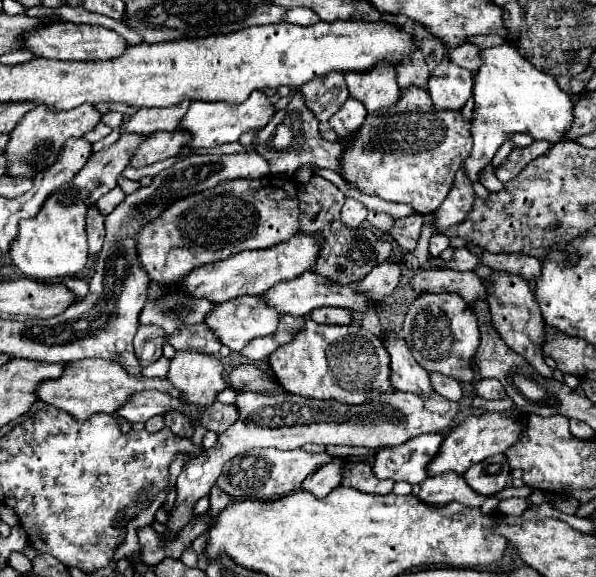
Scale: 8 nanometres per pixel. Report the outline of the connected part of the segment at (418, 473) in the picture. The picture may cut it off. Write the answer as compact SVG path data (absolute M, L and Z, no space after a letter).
M422 434L406 444L394 448L382 448L374 456L374 474L382 480L420 484L428 478L426 466L436 458L442 444L440 434Z

